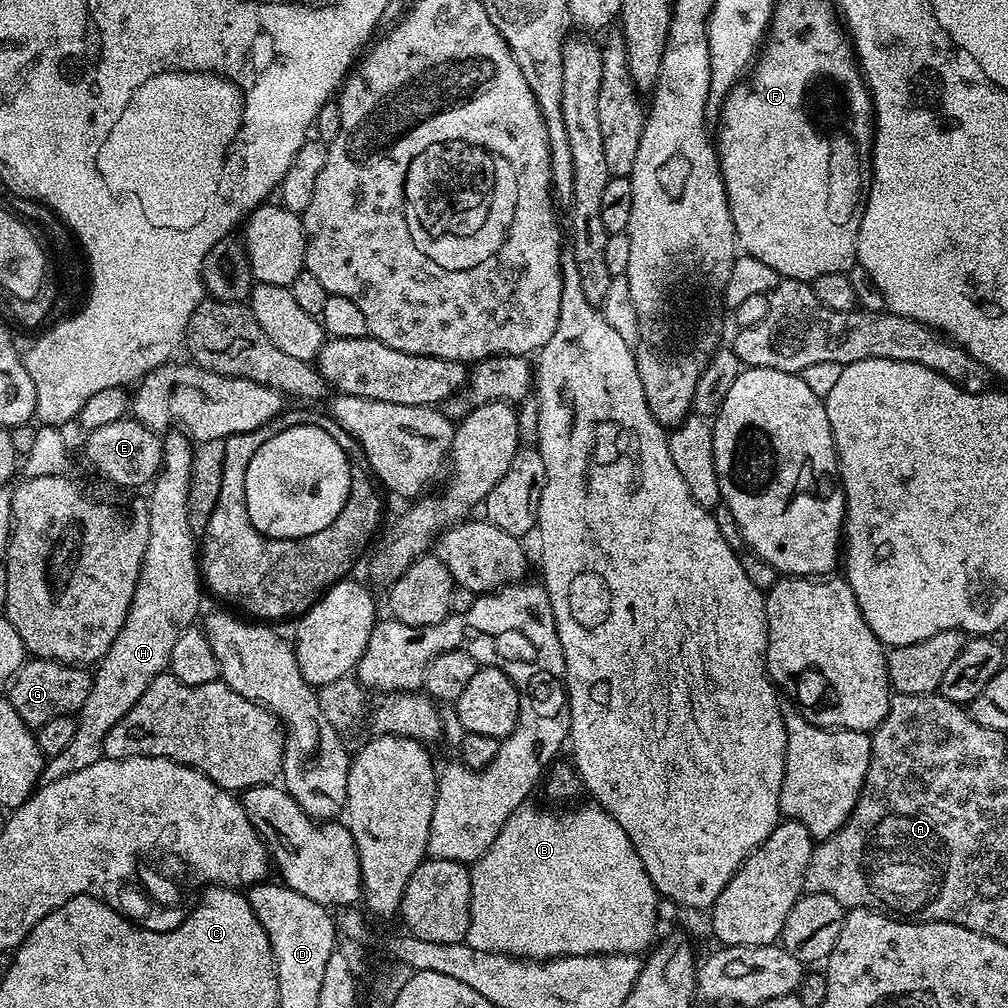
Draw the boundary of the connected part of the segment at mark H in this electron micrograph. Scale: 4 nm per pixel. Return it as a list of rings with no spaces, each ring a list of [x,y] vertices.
[[[180,430],[169,431],[162,443],[160,470],[150,485],[152,493],[146,505],[148,546],[126,622],[118,638],[114,638],[110,650],[98,661],[90,694],[86,694],[86,702],[82,702],[80,711],[75,713],[74,738],[67,744],[66,750],[47,757],[44,769],[40,771],[40,784],[58,782],[58,778],[66,778],[66,774],[78,774],[78,770],[86,770],[86,766],[94,766],[94,762],[105,759],[106,734],[110,734],[110,730],[114,730],[114,726],[130,714],[130,706],[146,694],[146,686],[168,672],[174,642],[178,642],[179,636],[193,627],[201,615],[202,576],[198,571],[198,540],[192,535],[190,522],[186,519],[194,444]]]

